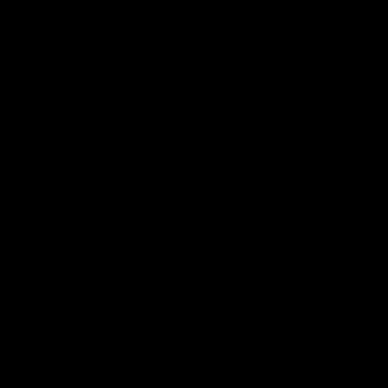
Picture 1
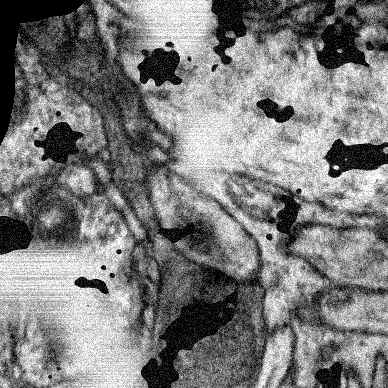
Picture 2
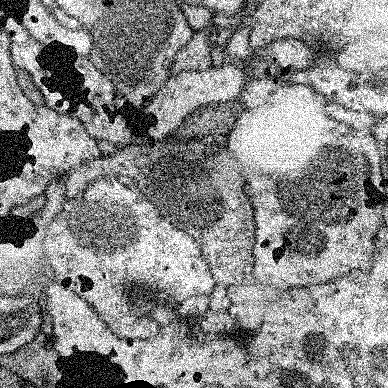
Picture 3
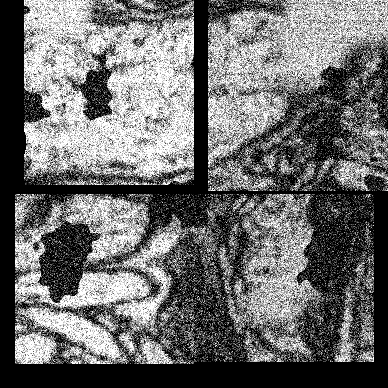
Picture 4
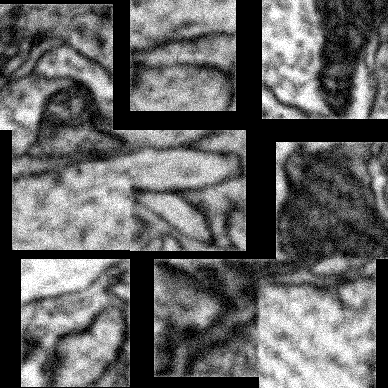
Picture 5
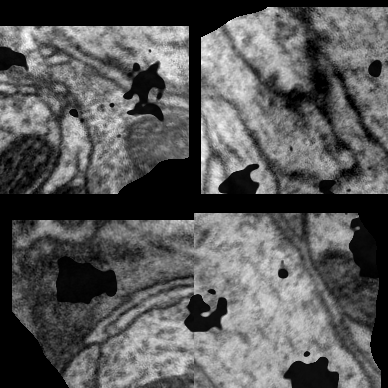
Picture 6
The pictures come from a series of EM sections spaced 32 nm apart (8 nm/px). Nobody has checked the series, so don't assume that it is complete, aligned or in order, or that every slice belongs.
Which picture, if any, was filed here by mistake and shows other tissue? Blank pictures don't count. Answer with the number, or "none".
3

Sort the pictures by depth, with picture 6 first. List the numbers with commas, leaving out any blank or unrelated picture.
6, 4, 5, 2

